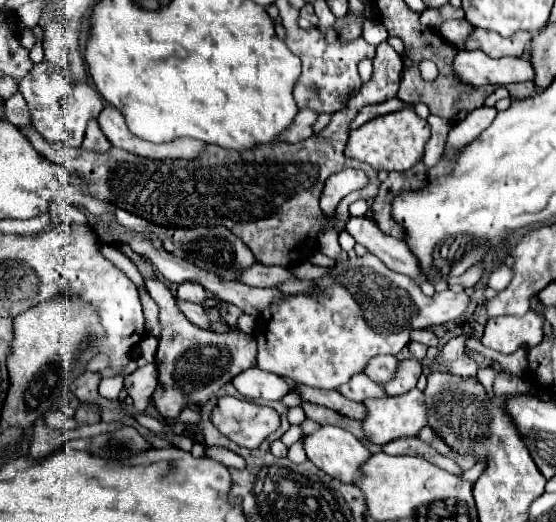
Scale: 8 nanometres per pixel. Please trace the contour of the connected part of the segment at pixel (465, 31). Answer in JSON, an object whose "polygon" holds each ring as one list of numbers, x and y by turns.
{"polygon":[[462,19,462,21,444,21,440,25,440,33,444,39,448,39,450,43,454,43,458,49,464,49,466,45,466,39,472,35,474,27]]}

